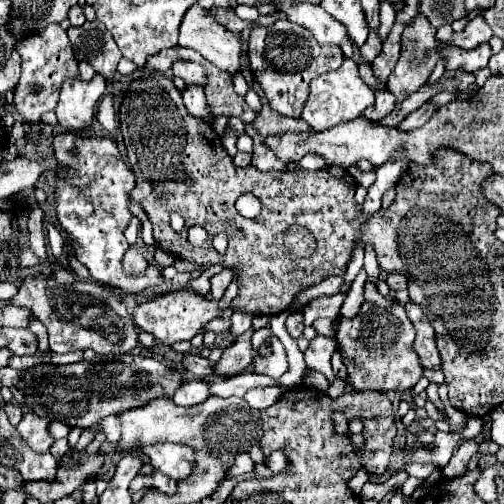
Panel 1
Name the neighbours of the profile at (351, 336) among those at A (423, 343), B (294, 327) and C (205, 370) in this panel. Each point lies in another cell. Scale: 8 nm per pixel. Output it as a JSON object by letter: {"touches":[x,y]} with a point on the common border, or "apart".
{"A":{"touches":[414,338]},"B":"apart","C":"apart"}

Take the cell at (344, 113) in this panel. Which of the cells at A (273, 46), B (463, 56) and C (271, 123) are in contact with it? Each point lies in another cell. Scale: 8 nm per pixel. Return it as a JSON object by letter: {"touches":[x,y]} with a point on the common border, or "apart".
{"A":{"touches":[313,79]},"B":"apart","C":{"touches":[306,122]}}

